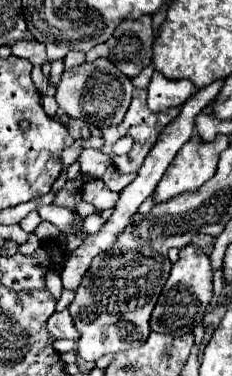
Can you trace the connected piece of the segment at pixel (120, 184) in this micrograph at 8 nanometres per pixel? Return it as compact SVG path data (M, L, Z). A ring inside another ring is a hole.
M109 168L109 170L103 174L101 180L105 182L105 186L107 186L109 190L121 192L127 184L131 184L131 182L135 180L135 172L133 172L133 174L121 174L121 172L117 172L115 168Z

